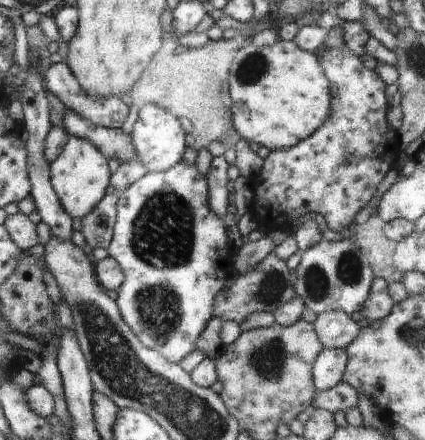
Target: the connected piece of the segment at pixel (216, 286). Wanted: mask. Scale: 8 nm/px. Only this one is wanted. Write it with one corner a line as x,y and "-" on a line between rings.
180,161
167,171
147,172
143,177
134,181
126,191
117,195
117,219
115,220
113,237
107,249
110,256
120,265
125,279
122,286
117,290
118,297
115,303
117,304
123,321
132,329
132,332
138,337
138,340
140,340
145,347
158,351
165,359
176,364
180,364
188,353
195,351
196,339
202,334
202,331
204,331
213,317
212,311
214,311
213,304
215,296
225,287
225,283
232,273
231,258
234,251
228,243
228,229
224,228
223,219
210,208
209,192
207,177
204,177
204,175
198,171
197,165
188,165
188,163

